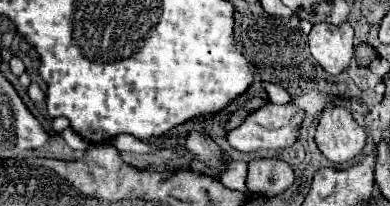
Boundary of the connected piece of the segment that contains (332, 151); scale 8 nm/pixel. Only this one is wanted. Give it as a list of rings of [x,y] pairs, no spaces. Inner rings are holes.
[[[344,106],[326,108],[316,126],[316,144],[334,164],[354,160],[366,146],[366,132]]]

